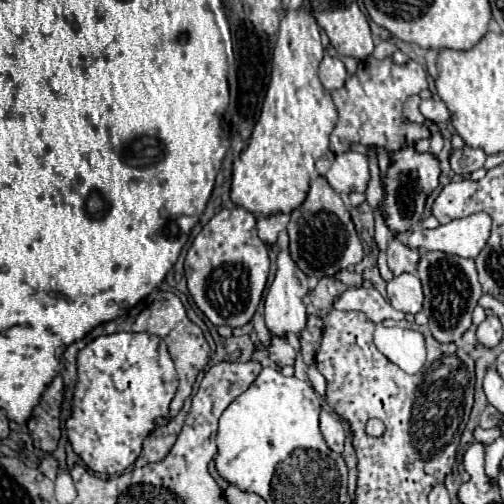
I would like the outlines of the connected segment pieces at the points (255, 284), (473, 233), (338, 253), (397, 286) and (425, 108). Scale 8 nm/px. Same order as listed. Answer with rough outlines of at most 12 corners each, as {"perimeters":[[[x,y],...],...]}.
{"perimeters":[[[223,208],[185,258],[213,326],[251,322],[269,274],[255,216]],[[485,212],[433,230],[413,230],[407,246],[477,258],[489,238]],[[323,176],[287,224],[289,254],[315,278],[363,260],[341,196]],[[407,272],[387,282],[395,310],[417,314],[423,302],[419,278]],[[423,100],[421,114],[437,124],[449,120],[441,100]]]}

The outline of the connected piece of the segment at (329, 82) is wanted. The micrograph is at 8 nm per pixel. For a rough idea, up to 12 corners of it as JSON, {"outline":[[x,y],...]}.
{"outline":[[325,54],[319,80],[327,90],[345,84],[347,70],[339,58]]}

